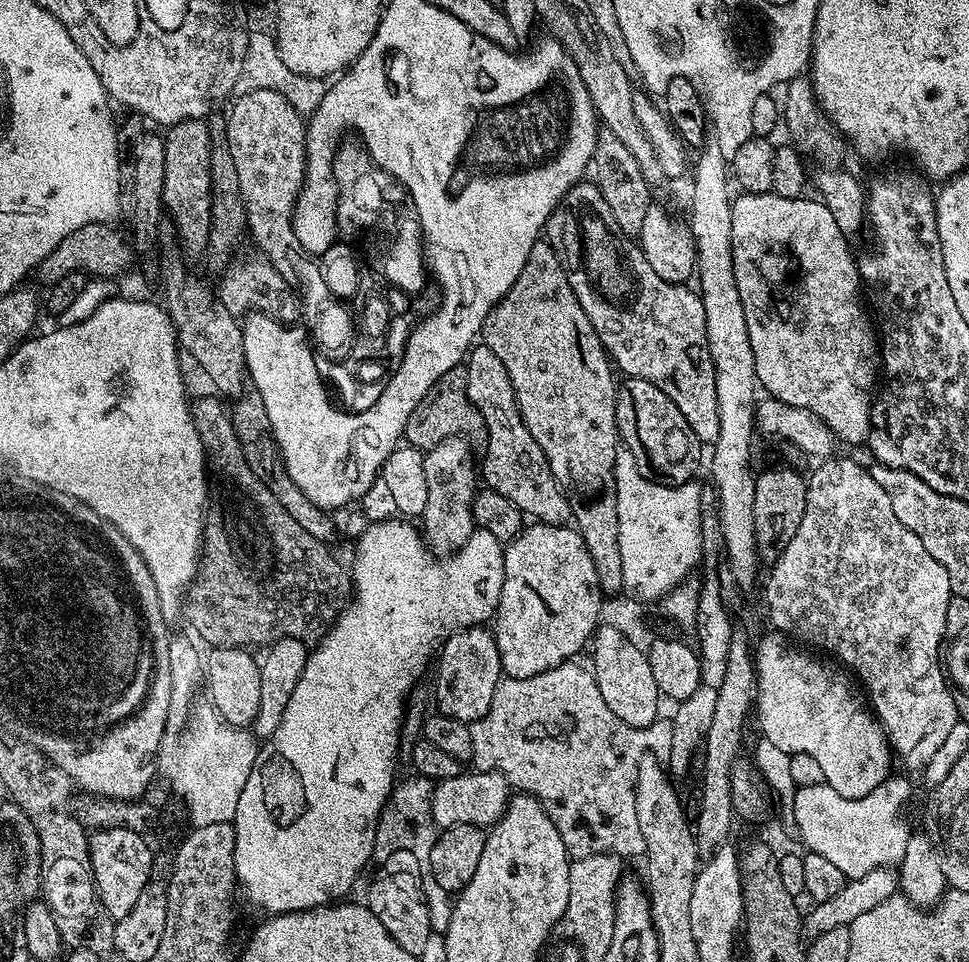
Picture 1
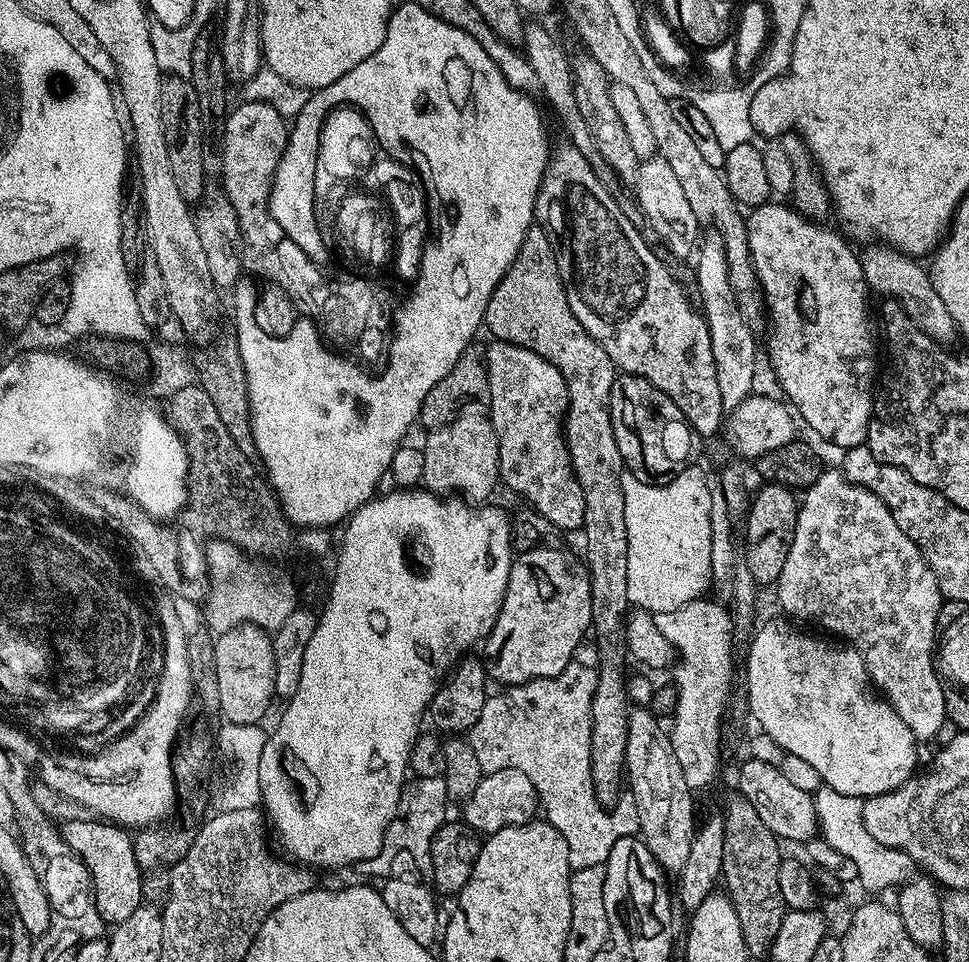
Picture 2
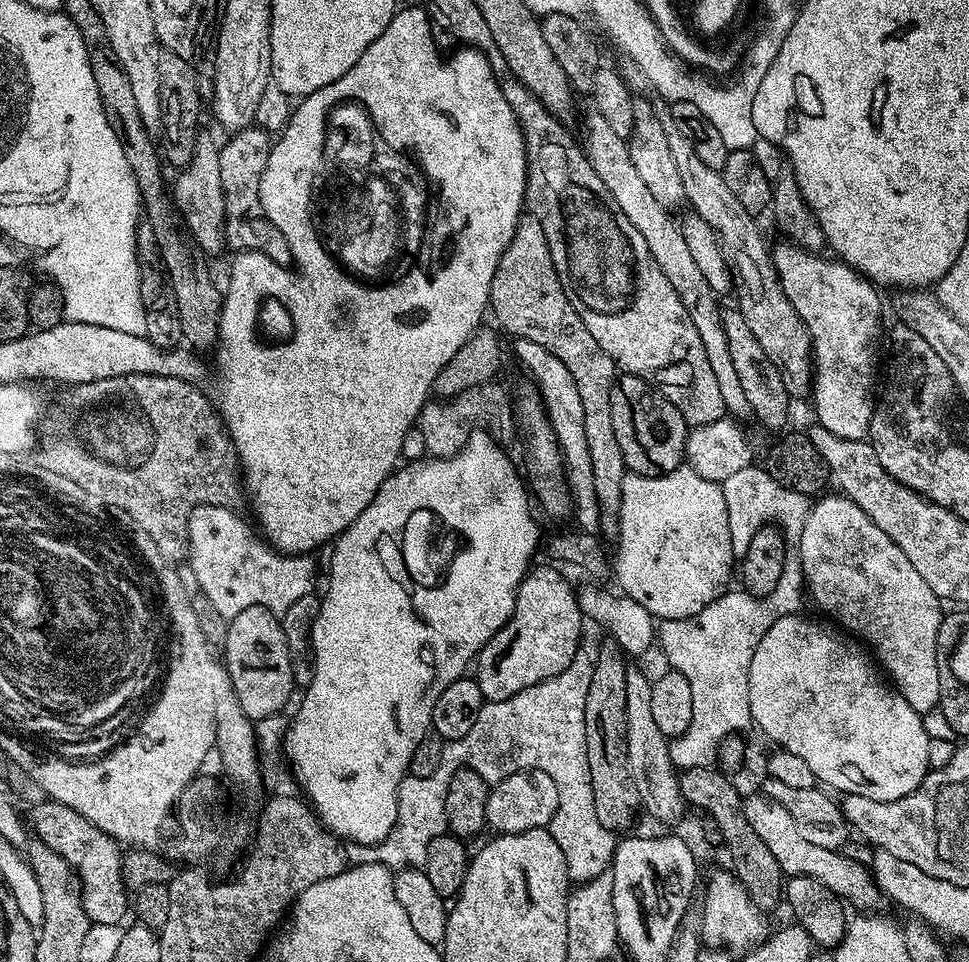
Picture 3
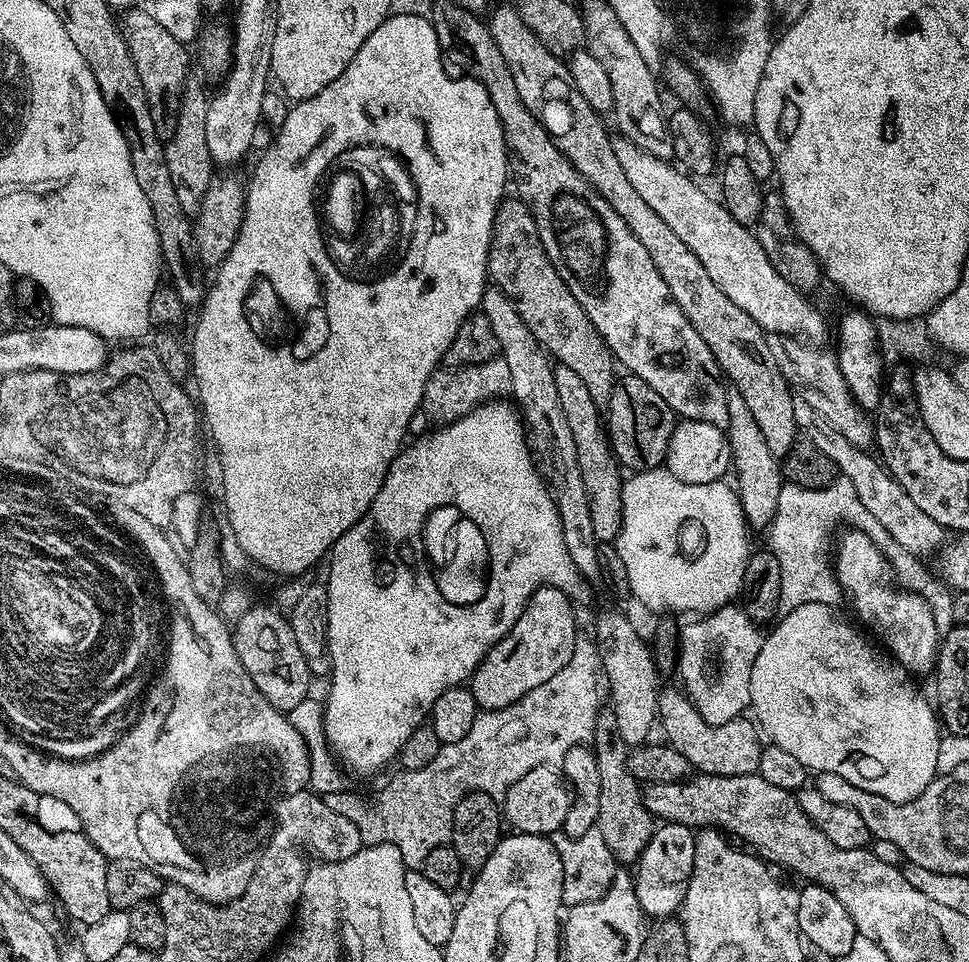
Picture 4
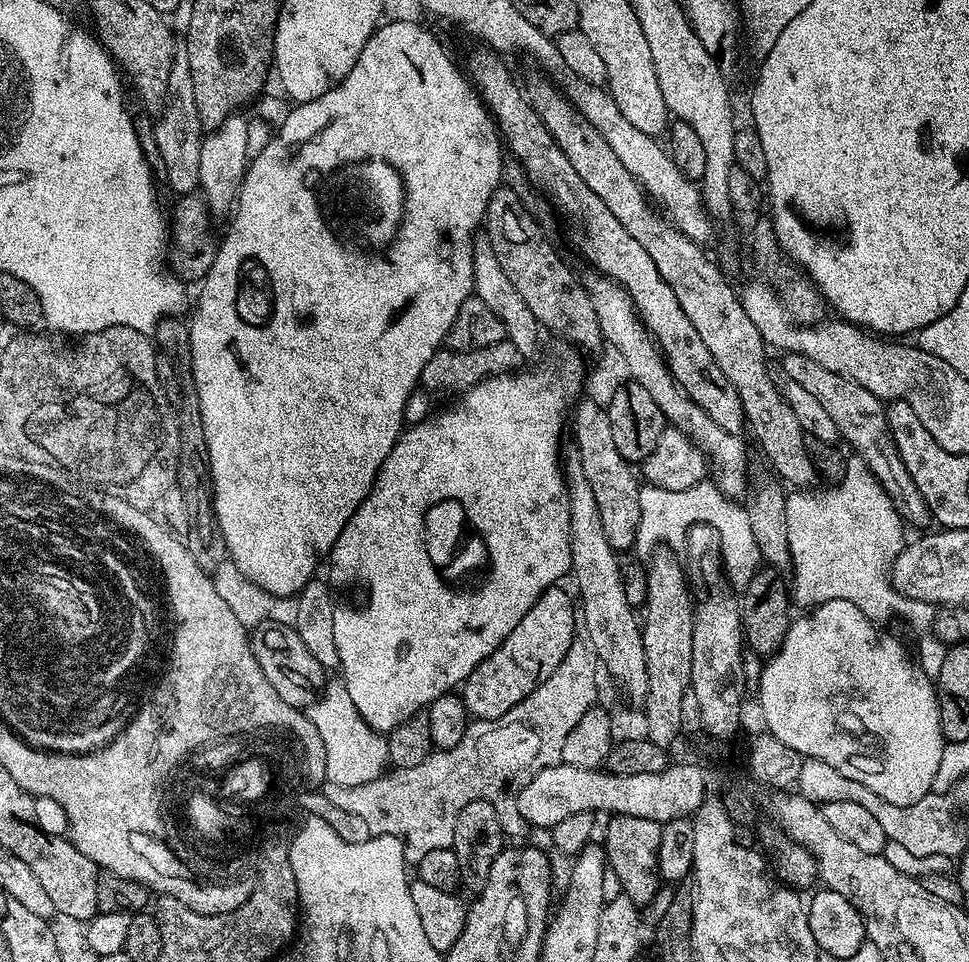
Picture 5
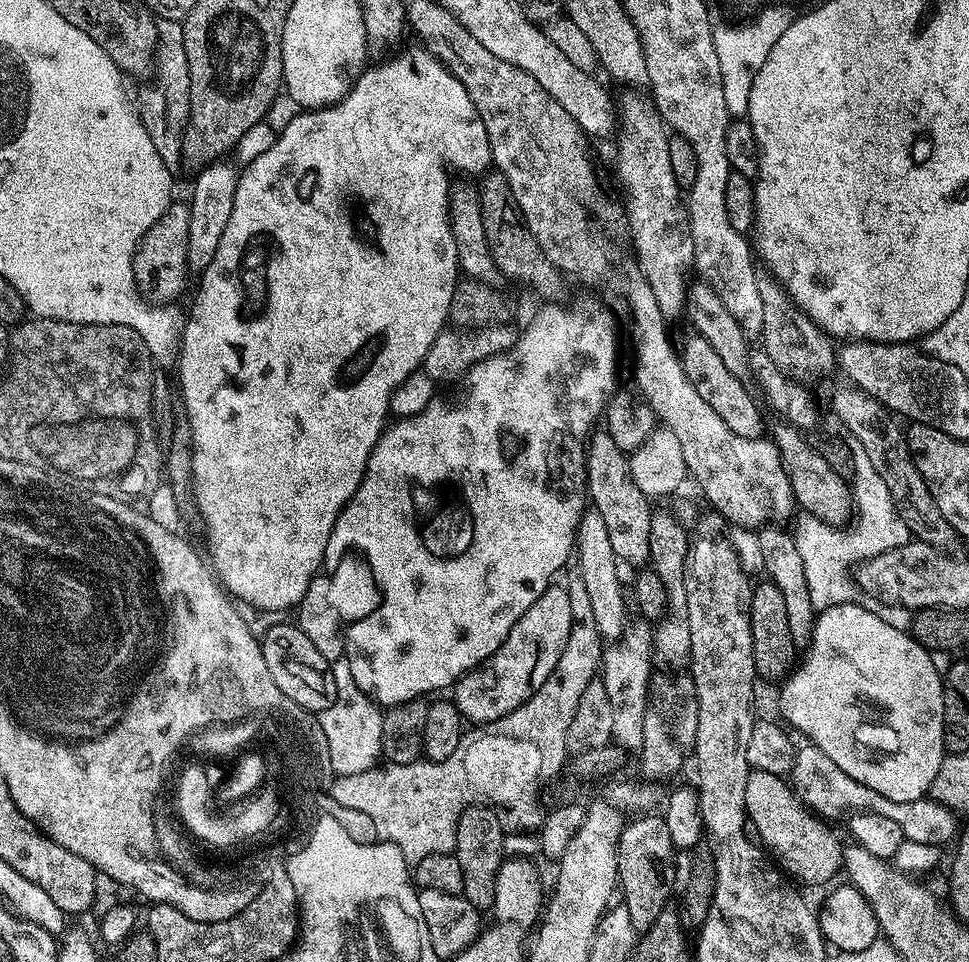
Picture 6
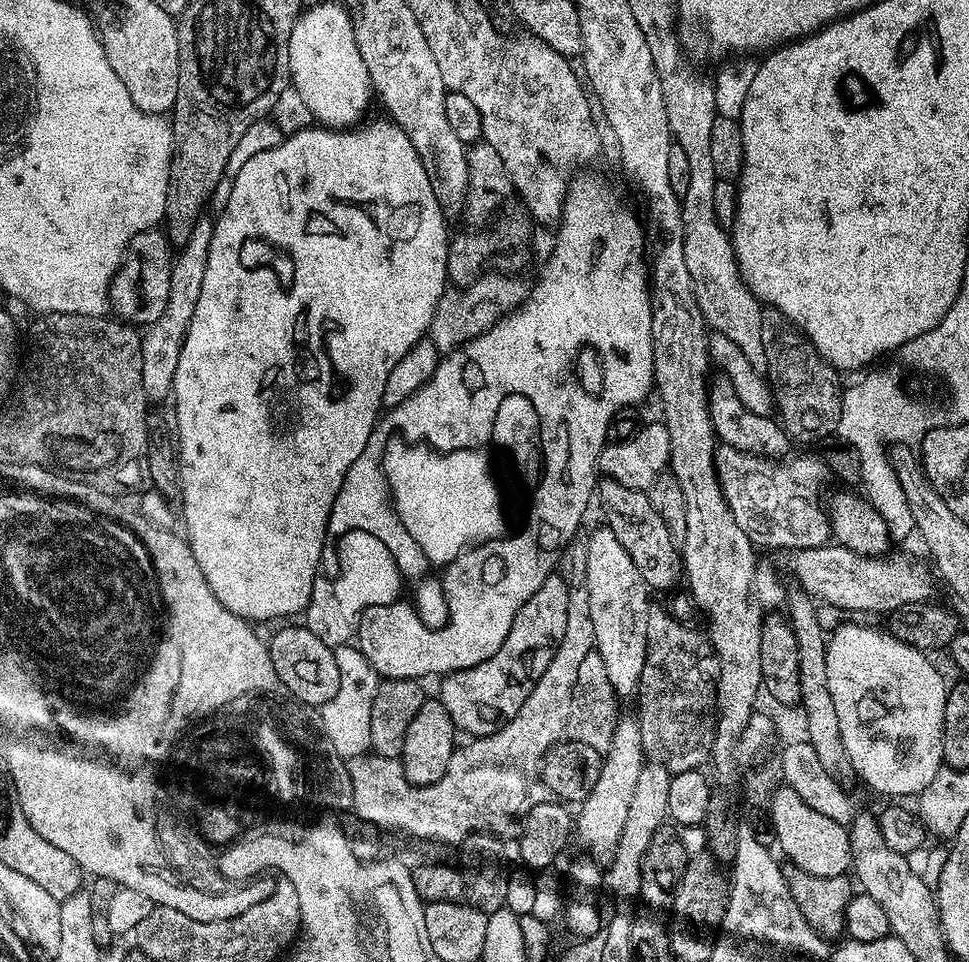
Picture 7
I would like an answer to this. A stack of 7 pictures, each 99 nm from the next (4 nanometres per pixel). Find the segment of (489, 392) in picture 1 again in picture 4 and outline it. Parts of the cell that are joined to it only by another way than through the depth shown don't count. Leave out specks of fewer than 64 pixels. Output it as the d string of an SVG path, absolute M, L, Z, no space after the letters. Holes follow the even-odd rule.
M560 366L555 369L556 385L560 391L562 410L570 422L570 434L574 434L574 446L578 446L578 466L582 470L582 482L588 495L590 514L594 522L594 534L600 544L611 544L624 524L622 518L622 473L606 435L606 424L601 409L596 407L590 390L574 374L574 370Z

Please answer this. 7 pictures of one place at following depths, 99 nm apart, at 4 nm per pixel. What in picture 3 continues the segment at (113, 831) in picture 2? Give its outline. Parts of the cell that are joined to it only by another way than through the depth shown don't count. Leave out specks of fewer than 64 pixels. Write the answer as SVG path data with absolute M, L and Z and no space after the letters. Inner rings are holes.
M47 802L33 807L30 814L32 814L30 828L34 833L35 839L44 842L46 846L54 850L55 854L60 854L76 872L81 884L81 905L85 908L91 923L120 924L123 921L123 916L127 912L129 915L130 912L130 892L124 889L127 887L122 878L122 862L120 861L122 848L118 841L110 834L98 830L98 826L94 826L94 822L82 818L82 814L78 814L73 808L65 804Z

